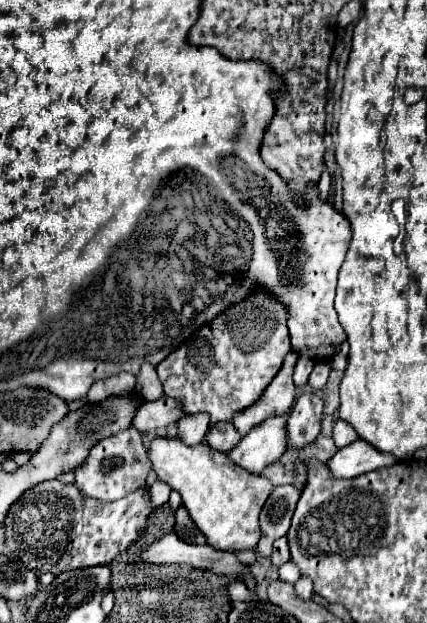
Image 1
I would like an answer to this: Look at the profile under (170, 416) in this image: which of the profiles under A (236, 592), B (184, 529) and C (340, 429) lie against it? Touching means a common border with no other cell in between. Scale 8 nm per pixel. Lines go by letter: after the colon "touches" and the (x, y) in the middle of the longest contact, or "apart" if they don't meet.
A: apart
B: apart
C: apart

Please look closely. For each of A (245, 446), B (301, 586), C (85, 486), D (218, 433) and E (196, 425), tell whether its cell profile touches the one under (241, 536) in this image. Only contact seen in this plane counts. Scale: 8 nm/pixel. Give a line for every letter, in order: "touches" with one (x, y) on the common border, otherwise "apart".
A: touches (240, 466)
B: apart
C: touches (148, 457)
D: touches (214, 447)
E: touches (186, 443)

